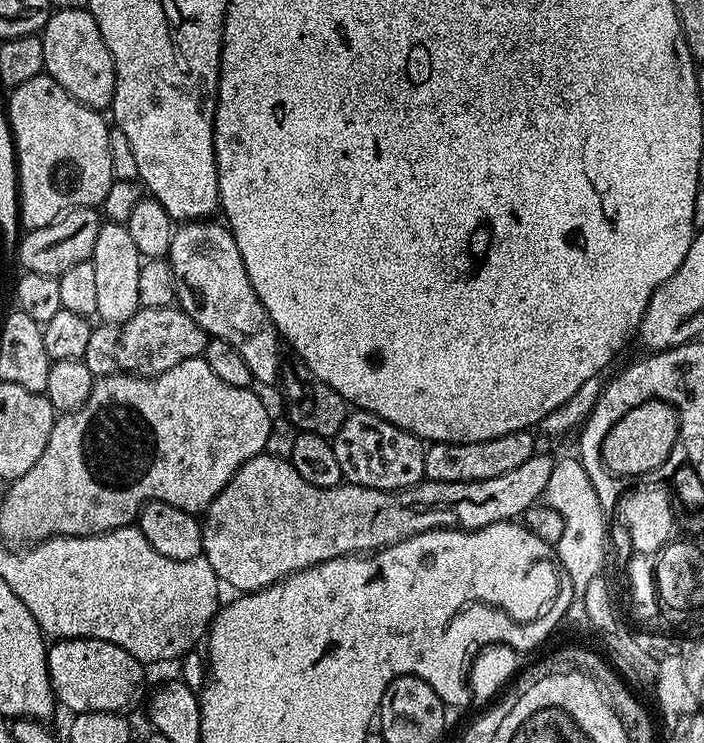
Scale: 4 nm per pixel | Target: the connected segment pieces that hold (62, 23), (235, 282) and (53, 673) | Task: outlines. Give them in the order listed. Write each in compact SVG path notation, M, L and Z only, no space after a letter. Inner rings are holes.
M87 7L62 8L53 11L52 16L42 29L44 42L44 72L62 86L78 102L87 108L101 110L112 107L114 90L116 89L116 71L110 58L110 50L106 50L106 42L102 42L102 34L98 30L98 22L94 22L92 13Z
M212 218L184 222L172 233L166 259L174 270L178 306L190 314L211 339L230 342L230 346L242 354L246 366L250 366L257 385L277 383L282 363L280 333L270 314L266 314L254 286L250 286L250 274L246 274L231 228L216 222Z
M57 640L47 649L49 680L55 699L69 708L69 713L119 712L127 713L143 701L145 665L126 650L101 640Z

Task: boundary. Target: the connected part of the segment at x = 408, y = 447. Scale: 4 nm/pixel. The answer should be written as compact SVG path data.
M349 411L346 422L342 422L342 430L331 437L331 442L347 483L366 486L370 490L397 492L413 488L424 480L425 441L412 432L404 432L398 426L378 418L372 412Z

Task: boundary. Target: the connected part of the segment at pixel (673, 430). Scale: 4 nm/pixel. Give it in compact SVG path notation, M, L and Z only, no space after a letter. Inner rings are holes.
M651 400L642 402L642 406L634 406L634 410L610 430L606 442L602 442L601 465L616 476L635 478L639 471L667 463L668 454L675 451L678 442L681 419L680 413L665 400Z

